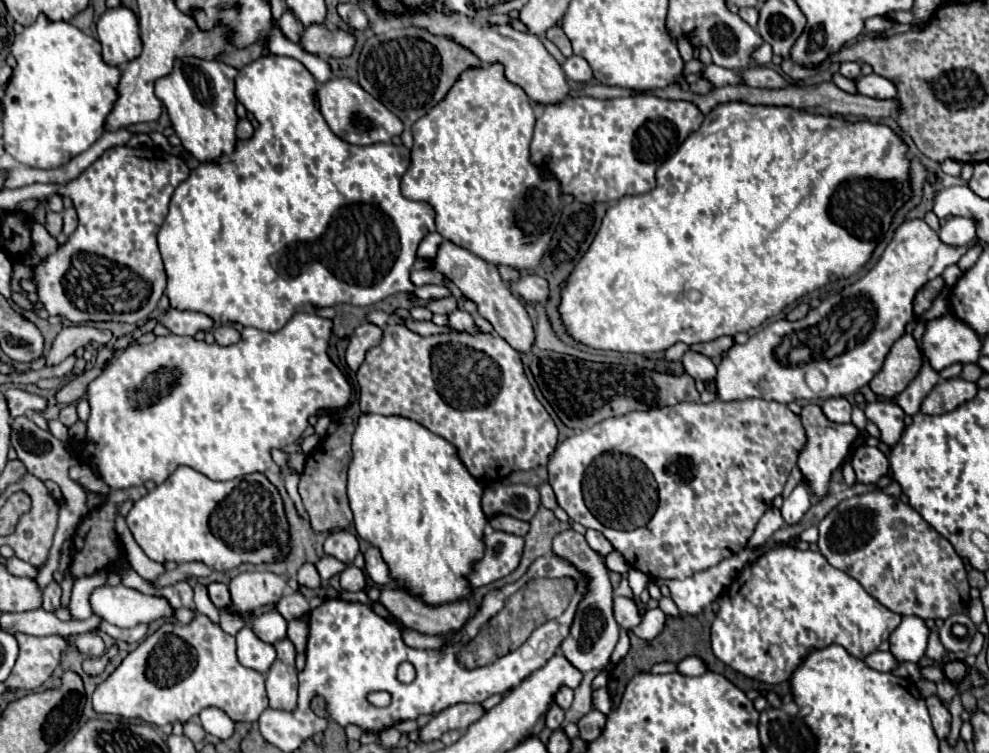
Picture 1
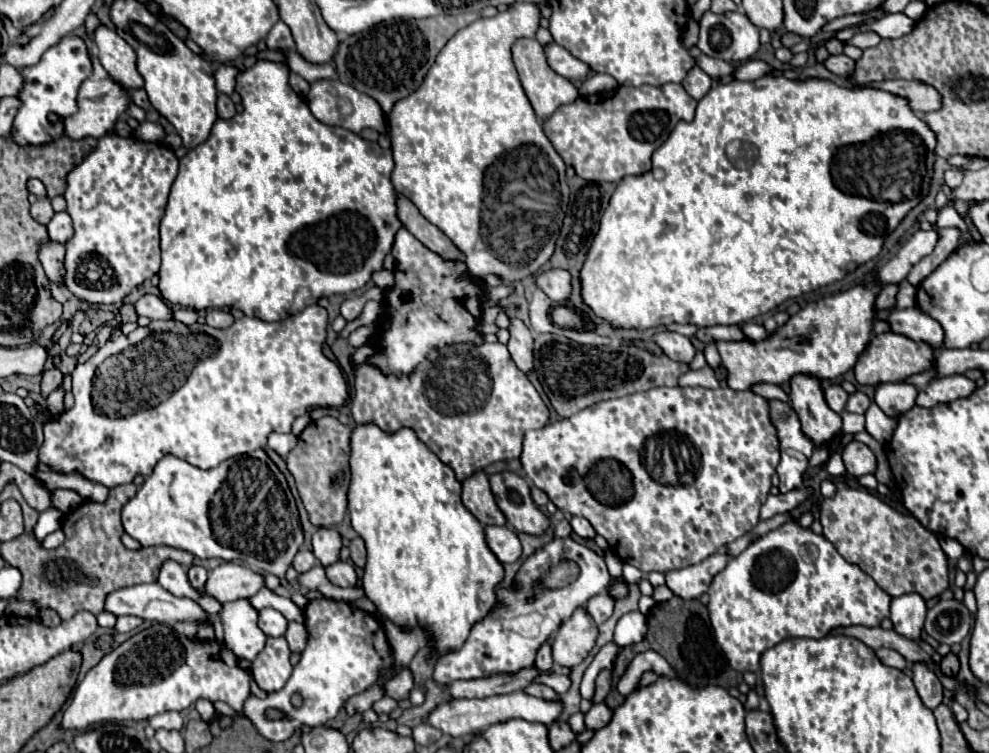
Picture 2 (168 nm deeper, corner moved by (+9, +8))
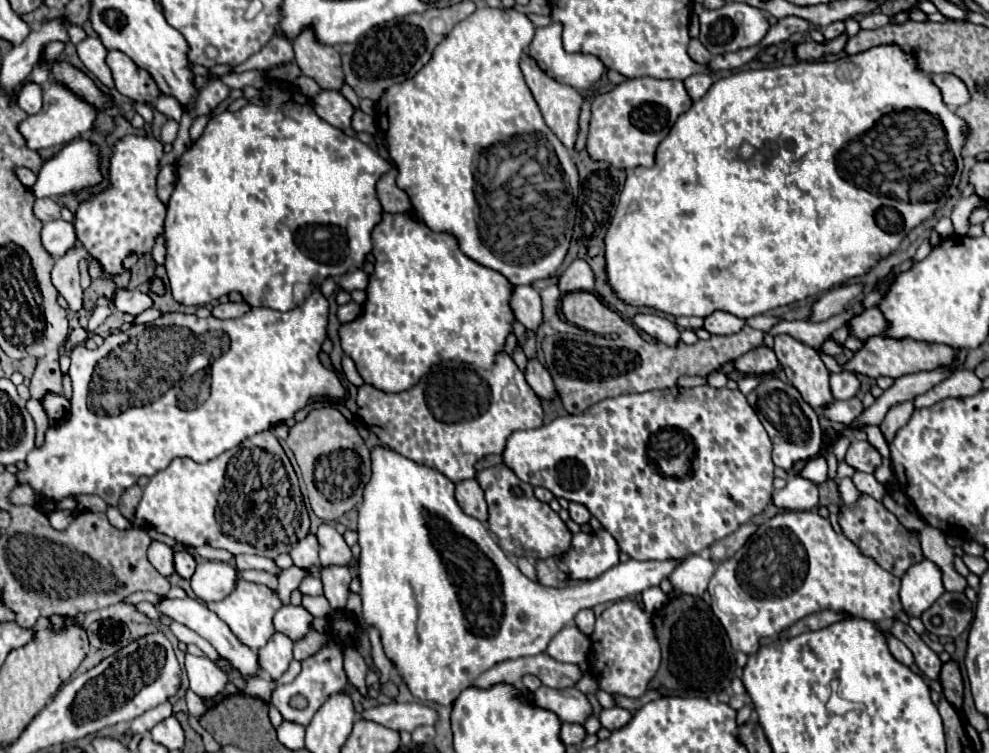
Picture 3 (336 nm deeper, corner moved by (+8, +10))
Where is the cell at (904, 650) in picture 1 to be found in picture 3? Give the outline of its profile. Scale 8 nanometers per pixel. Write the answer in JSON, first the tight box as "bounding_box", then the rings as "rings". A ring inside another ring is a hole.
{"bounding_box":[900,559,944,617],"rings":[[[924,559],[924,563],[912,565],[902,577],[900,601],[908,617],[920,617],[932,603],[944,593],[940,569]]]}

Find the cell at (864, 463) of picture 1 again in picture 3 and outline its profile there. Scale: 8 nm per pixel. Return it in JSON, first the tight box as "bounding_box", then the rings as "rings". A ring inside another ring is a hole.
{"bounding_box":[846,441,882,473],"rings":[[[854,441],[854,443],[848,447],[846,463],[852,465],[856,471],[874,473],[874,471],[880,467],[882,457],[880,457],[880,453],[878,453],[868,441]]]}

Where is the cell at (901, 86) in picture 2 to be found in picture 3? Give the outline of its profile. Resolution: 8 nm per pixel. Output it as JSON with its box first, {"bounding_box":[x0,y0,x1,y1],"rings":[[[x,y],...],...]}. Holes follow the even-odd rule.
{"bounding_box":[930,75,968,109],"rings":[[[930,75],[930,79],[942,91],[942,99],[950,109],[968,103],[968,89],[954,75]]]}

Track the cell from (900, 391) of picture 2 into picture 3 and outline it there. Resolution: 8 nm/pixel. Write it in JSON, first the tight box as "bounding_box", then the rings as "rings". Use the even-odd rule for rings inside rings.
{"bounding_box":[880,401,914,443],"rings":[[[902,401],[902,403],[898,403],[898,405],[894,405],[894,407],[888,409],[888,413],[886,413],[886,417],[884,417],[882,425],[880,425],[882,435],[884,435],[884,439],[886,439],[888,443],[892,441],[892,435],[894,435],[900,427],[904,427],[904,425],[908,423],[912,411],[914,411],[914,403],[912,403],[912,401]]]}

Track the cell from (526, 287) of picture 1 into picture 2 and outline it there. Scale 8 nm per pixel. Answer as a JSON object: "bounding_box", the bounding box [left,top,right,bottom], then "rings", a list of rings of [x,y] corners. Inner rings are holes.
{"bounding_box":[537,269,571,301],"rings":[[[565,269],[545,271],[537,277],[537,285],[547,293],[551,301],[567,301],[567,297],[571,295],[571,273]]]}

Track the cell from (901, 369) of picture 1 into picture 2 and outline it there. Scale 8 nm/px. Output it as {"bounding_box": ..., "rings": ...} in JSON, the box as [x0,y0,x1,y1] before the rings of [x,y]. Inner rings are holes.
{"bounding_box":[855,333,935,385],"rings":[[[881,333],[875,335],[867,349],[859,355],[859,361],[855,365],[855,379],[861,385],[879,385],[879,383],[889,383],[889,381],[903,381],[911,375],[923,373],[927,369],[931,369],[935,359],[935,353],[931,349],[931,345],[923,343],[923,341],[911,341],[909,337],[897,335],[897,333]]]}

